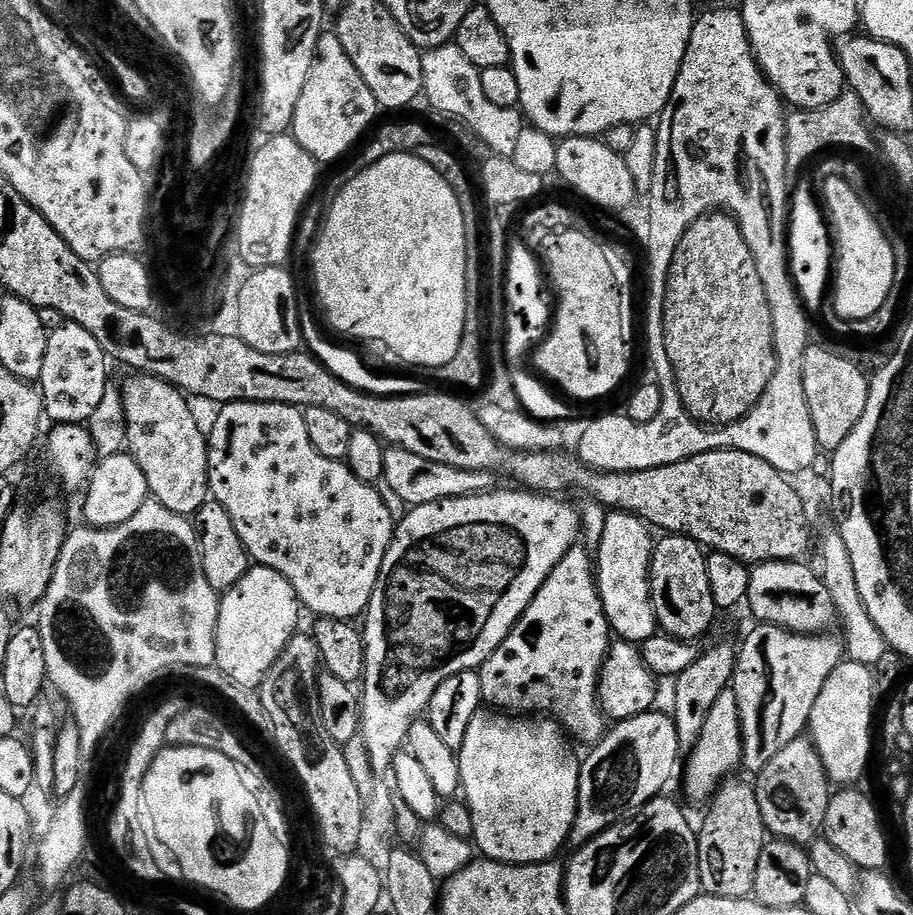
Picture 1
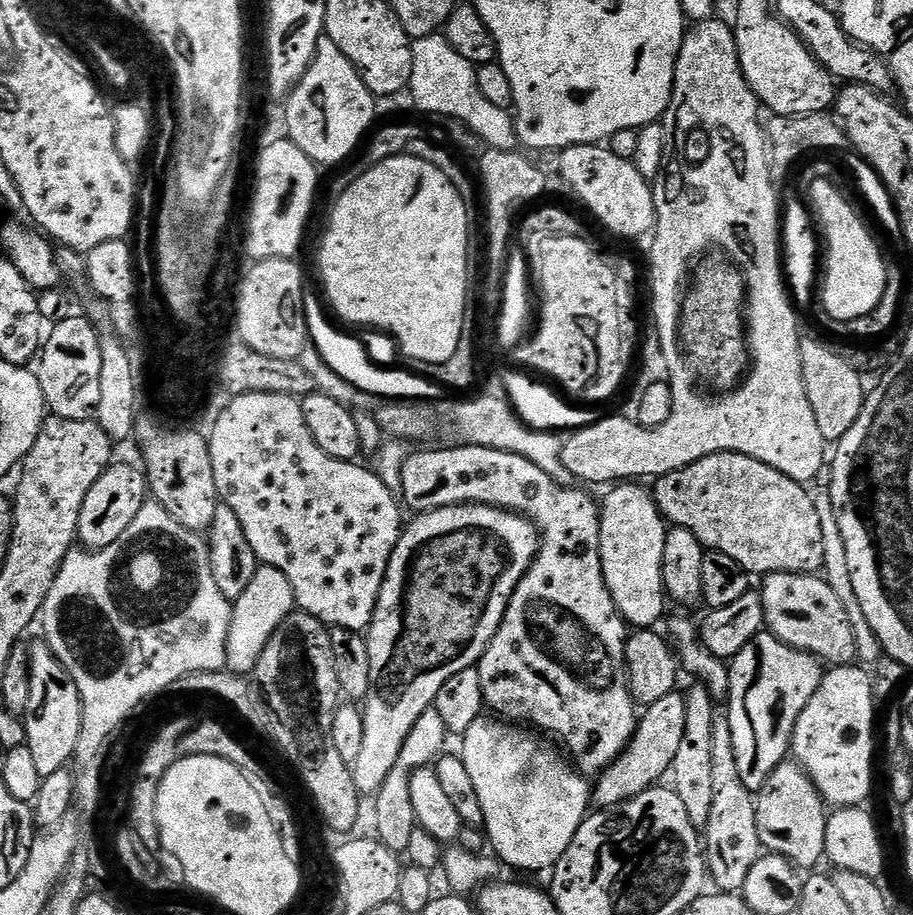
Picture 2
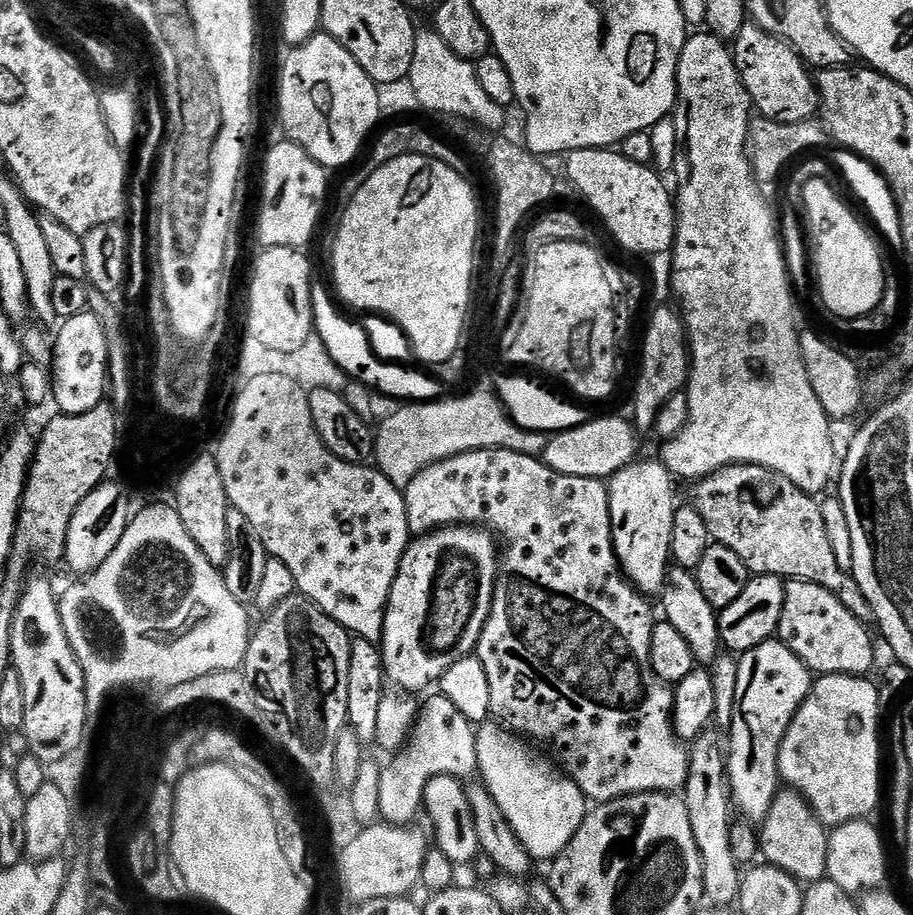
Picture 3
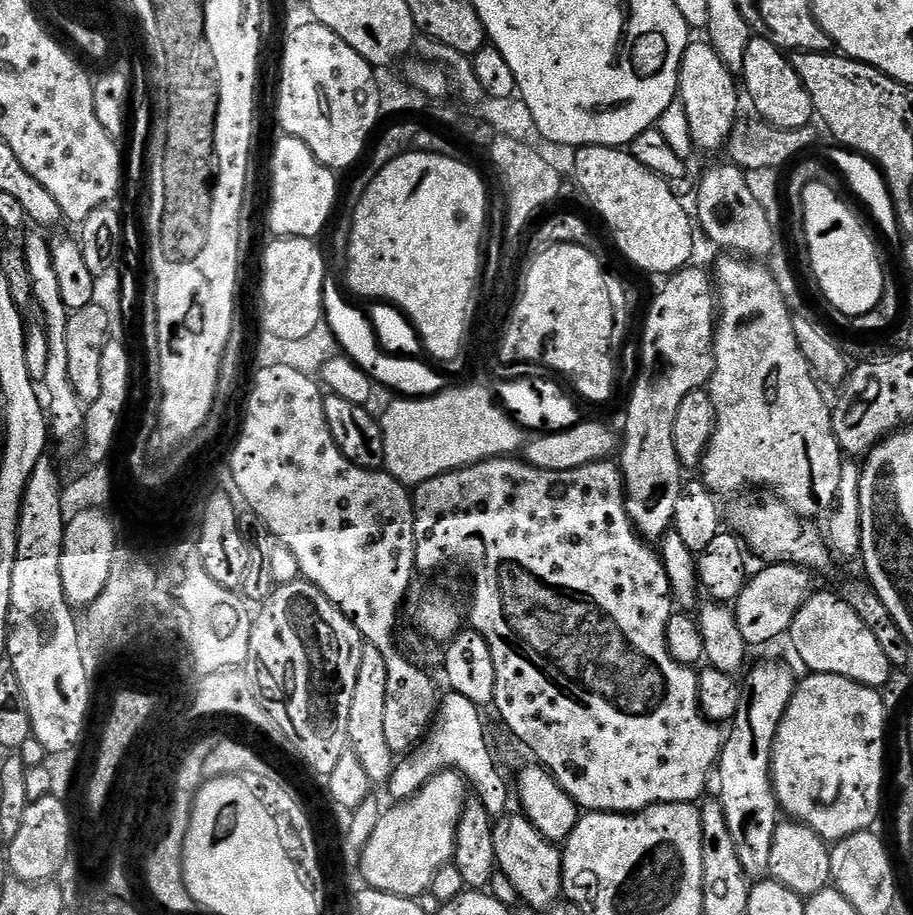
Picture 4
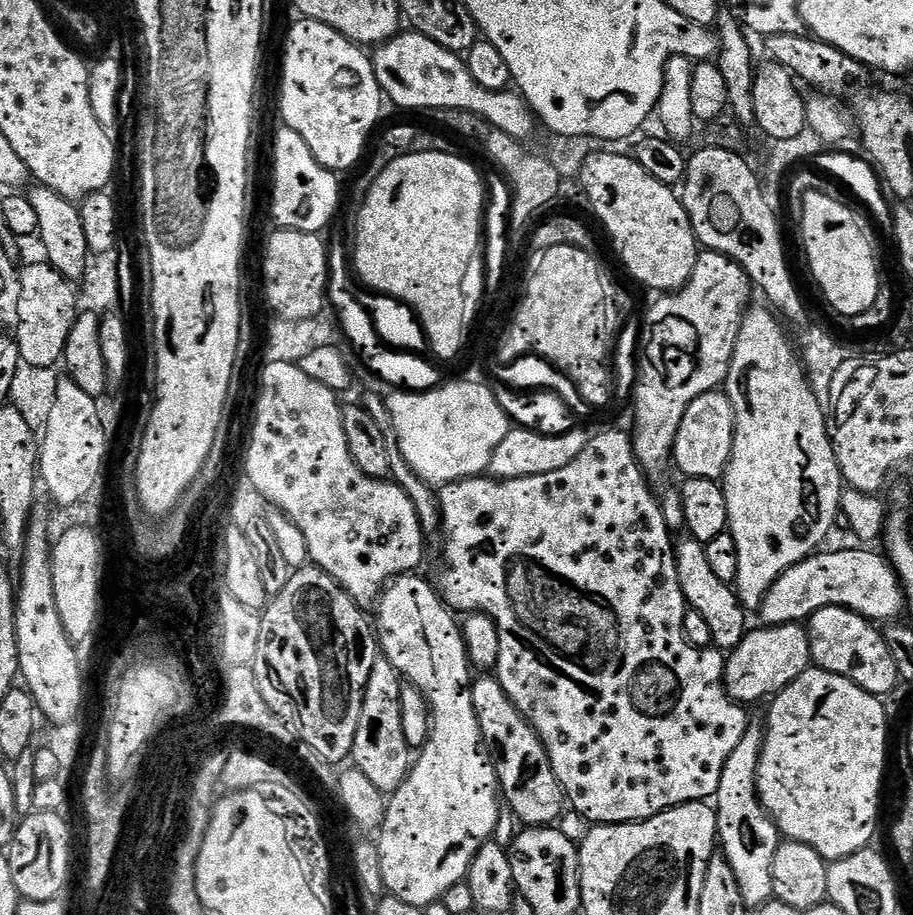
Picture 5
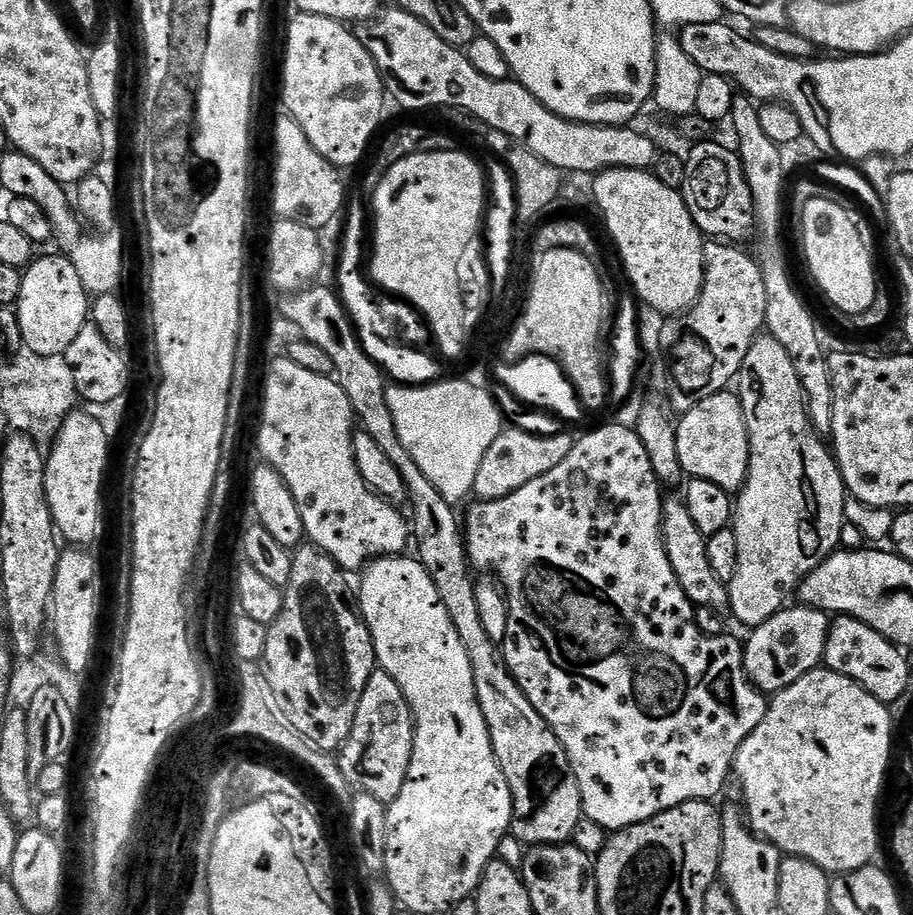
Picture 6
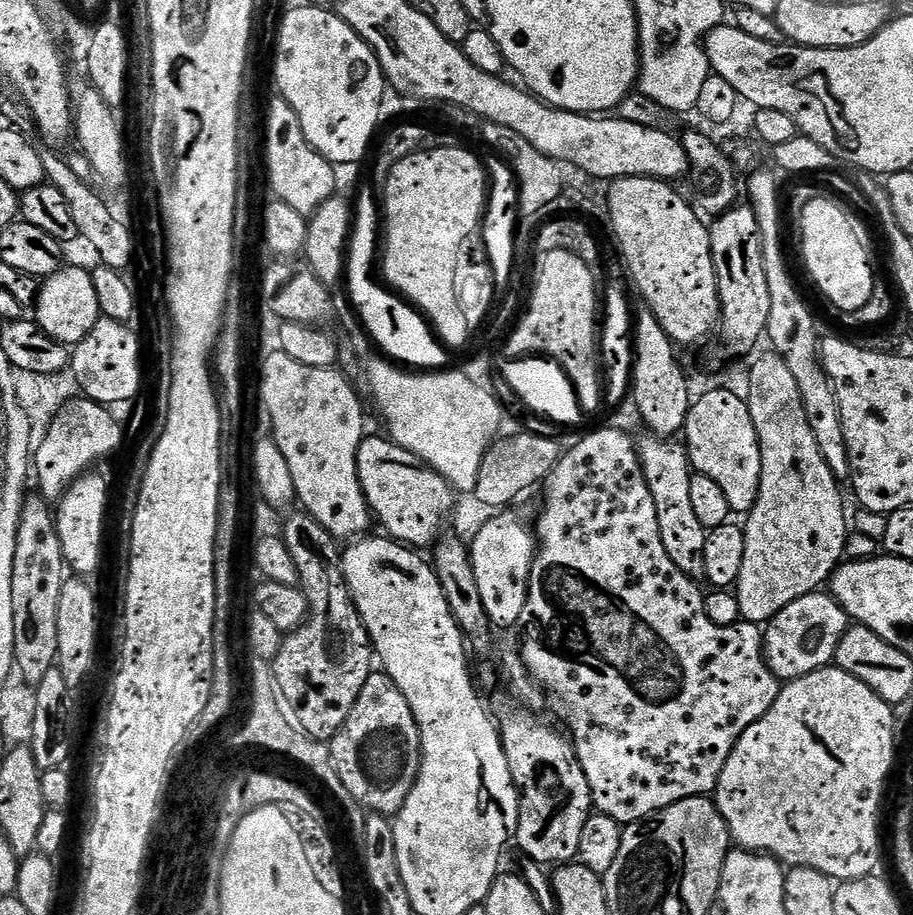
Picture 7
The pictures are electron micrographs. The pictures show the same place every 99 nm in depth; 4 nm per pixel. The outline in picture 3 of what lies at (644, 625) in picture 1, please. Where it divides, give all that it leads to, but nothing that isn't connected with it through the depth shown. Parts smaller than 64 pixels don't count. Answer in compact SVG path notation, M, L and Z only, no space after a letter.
M637 458L607 481L610 498L612 545L620 570L645 597L659 597L672 560L674 514L678 507L674 477L659 459Z

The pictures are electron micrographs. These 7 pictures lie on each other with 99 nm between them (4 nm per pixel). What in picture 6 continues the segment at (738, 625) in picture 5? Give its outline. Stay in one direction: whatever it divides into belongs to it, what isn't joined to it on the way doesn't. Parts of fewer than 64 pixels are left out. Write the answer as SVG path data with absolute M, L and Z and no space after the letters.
M679 495L667 497L664 500L660 529L664 539L666 558L670 558L670 567L678 577L678 586L682 586L686 598L690 598L690 602L696 608L710 606L721 614L727 613L730 608L728 585L722 578L718 578L718 574L714 574L710 566L710 558L706 555L708 537L702 534L702 530L698 530L694 518L690 518L690 510Z

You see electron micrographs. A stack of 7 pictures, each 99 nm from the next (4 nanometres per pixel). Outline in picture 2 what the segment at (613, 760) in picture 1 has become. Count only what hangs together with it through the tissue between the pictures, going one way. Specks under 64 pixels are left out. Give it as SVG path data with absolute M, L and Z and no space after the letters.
M679 691L666 694L666 698L647 705L639 717L632 741L625 746L623 754L595 777L594 787L590 792L595 807L600 810L613 808L663 781L660 779L663 776L665 779L666 773L671 769L674 754L678 754L678 746L685 730L686 702Z

